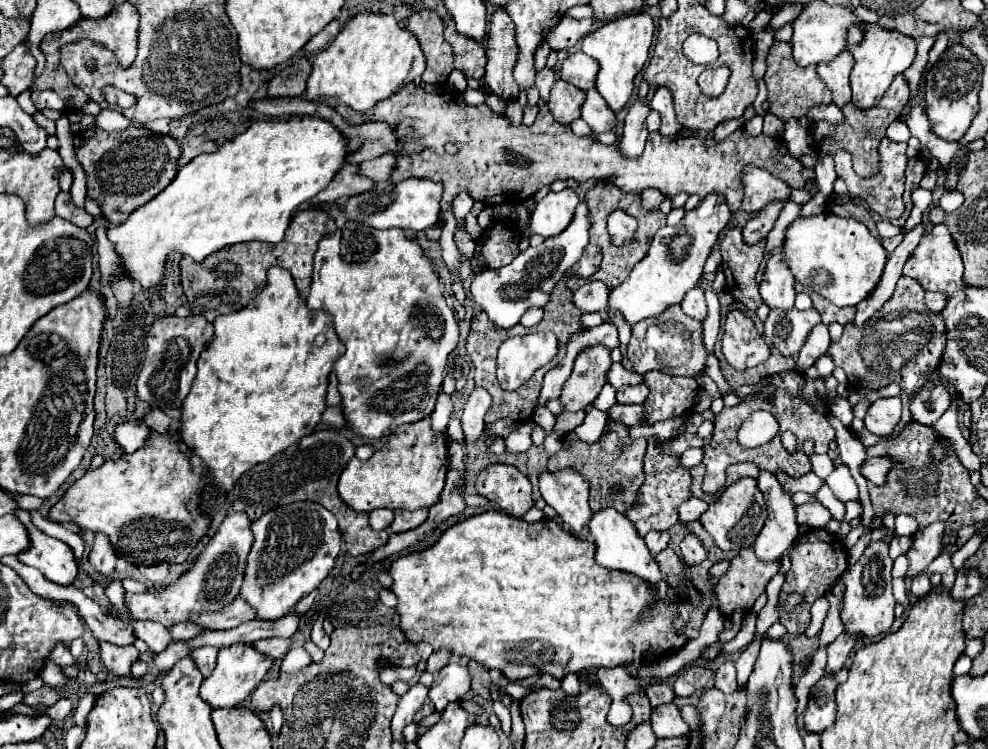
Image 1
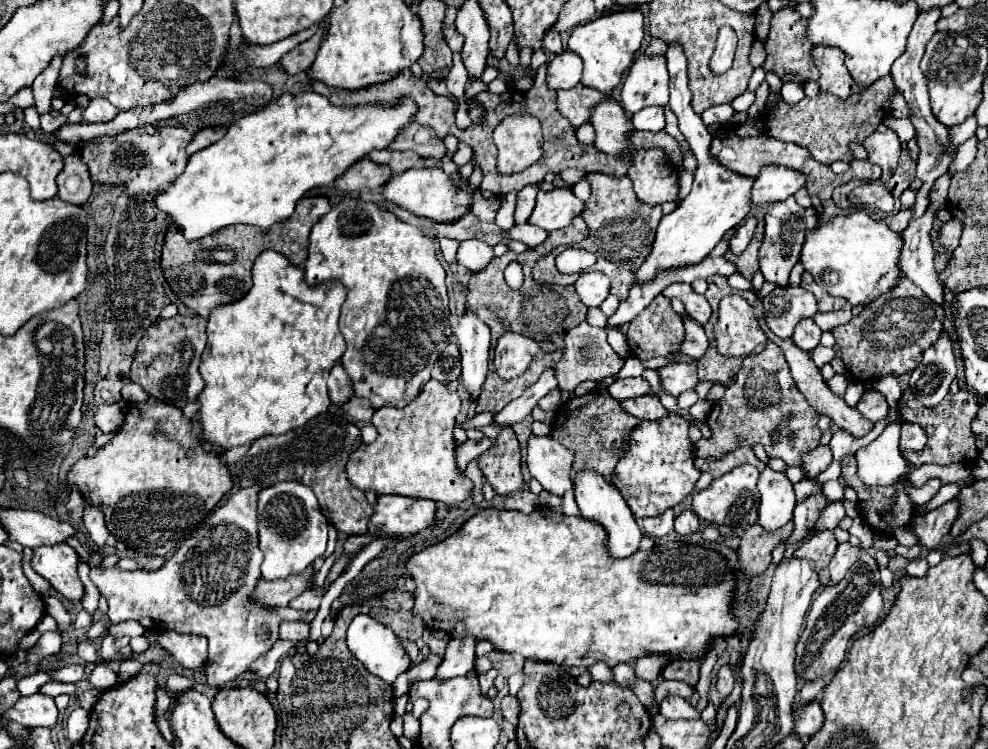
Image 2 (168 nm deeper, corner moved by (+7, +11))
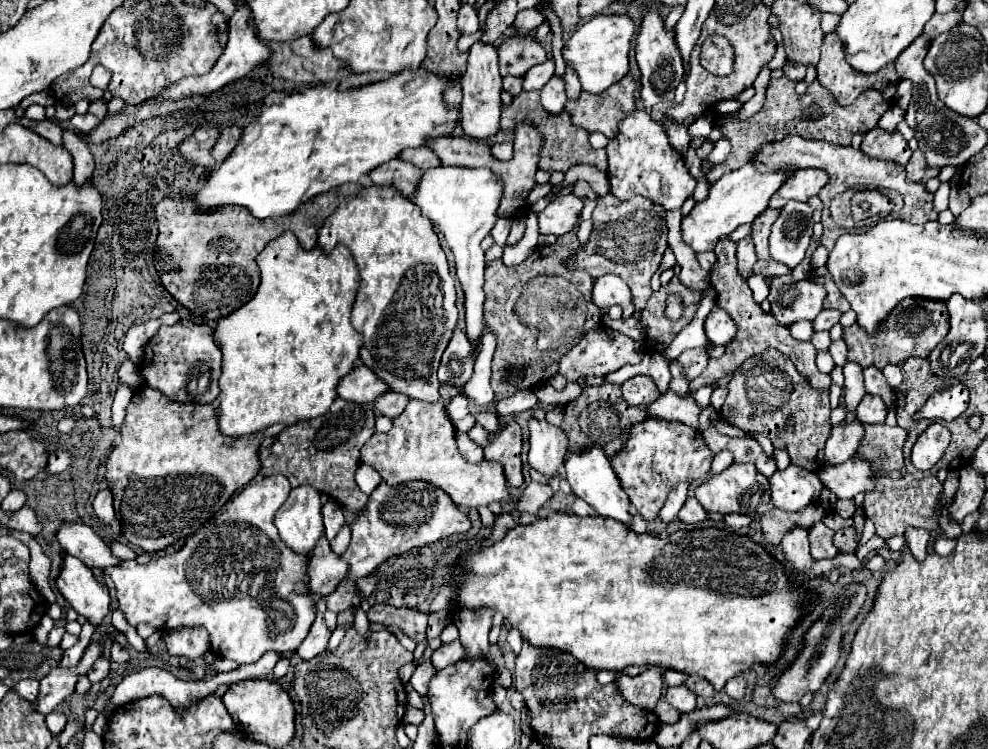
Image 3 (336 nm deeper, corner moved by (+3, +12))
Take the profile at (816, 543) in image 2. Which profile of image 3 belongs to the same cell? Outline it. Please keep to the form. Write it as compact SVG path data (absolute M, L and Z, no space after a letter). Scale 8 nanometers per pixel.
M816 522L810 528L810 552L814 558L834 558L838 554L838 548L832 542L834 530L826 528L822 522Z

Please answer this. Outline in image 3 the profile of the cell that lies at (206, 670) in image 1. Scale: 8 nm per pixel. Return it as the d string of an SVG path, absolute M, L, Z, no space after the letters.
M180 628L170 632L166 636L168 642L168 654L172 656L184 656L190 660L202 658L210 650L208 632L204 628Z

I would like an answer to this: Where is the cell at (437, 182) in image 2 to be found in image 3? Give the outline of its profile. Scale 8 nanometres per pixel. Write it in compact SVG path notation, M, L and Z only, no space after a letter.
M436 166L424 172L418 182L414 204L422 210L426 218L444 234L450 250L456 258L456 278L464 290L466 308L466 336L474 346L474 352L484 336L484 252L480 242L490 234L494 222L498 220L498 204L502 196L502 182L488 168L454 168Z

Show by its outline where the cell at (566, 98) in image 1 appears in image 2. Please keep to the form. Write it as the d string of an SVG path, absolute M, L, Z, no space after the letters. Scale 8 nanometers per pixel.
M576 85L568 91L558 91L558 111L572 123L572 127L580 127L590 123L590 107L604 101L606 93L598 93L596 89Z

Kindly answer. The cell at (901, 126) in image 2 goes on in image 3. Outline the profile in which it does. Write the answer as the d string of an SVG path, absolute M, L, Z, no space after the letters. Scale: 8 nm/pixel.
M892 104L892 106L886 110L886 114L880 118L878 126L884 128L884 130L888 130L888 132L892 132L892 130L896 130L896 126L898 126L902 120L904 120L904 110L900 110L896 104Z

